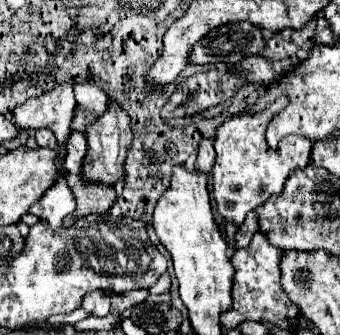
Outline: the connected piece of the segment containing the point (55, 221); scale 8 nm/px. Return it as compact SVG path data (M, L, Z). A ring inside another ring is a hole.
M59 174L55 184L41 196L33 208L29 208L31 214L35 214L39 220L49 222L51 228L61 228L63 218L69 216L75 208L75 196L71 188L67 186L65 174Z

